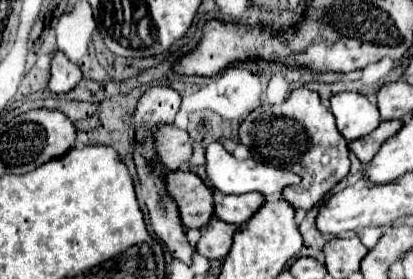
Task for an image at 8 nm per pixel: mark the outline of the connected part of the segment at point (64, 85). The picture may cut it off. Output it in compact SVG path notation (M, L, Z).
M56 52L52 58L52 76L48 88L56 94L64 94L70 92L80 82L80 78L82 78L80 68L74 62L70 62L64 52Z

